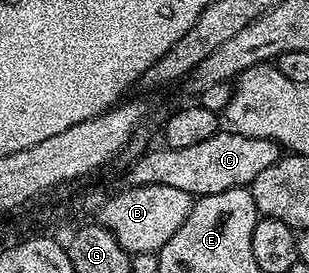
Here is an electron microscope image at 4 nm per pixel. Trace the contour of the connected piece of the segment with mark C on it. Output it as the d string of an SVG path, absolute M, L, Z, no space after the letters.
M217 131L210 139L194 147L159 148L142 154L129 167L128 185L178 187L178 191L191 193L193 198L205 197L218 191L251 186L252 181L258 179L258 174L266 171L266 167L282 155L280 146L270 139L254 139L231 131Z

